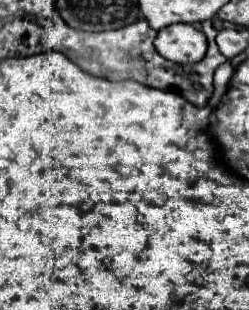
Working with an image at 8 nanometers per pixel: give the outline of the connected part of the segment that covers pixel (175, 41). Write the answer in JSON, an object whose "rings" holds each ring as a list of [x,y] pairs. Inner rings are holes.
{"rings":[[[170,25],[158,31],[156,51],[174,63],[196,63],[206,53],[206,35],[194,25]]]}

